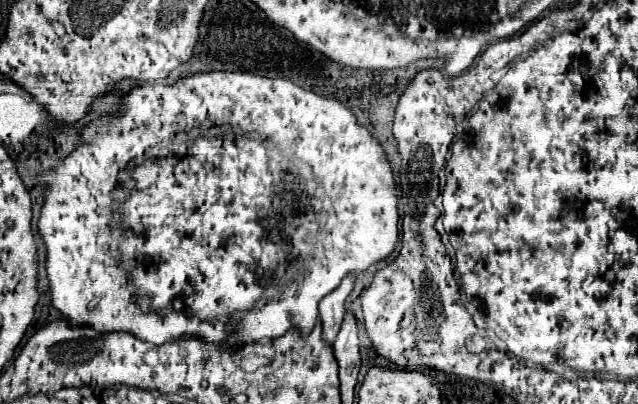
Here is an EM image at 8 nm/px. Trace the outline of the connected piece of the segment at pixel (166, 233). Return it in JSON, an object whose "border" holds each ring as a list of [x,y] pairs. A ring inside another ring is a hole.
{"border":[[[203,72],[203,74],[193,74],[185,80],[179,80],[173,86],[155,84],[155,86],[133,88],[127,96],[121,98],[121,104],[125,106],[125,112],[121,116],[103,116],[103,118],[91,122],[89,126],[85,126],[81,132],[83,144],[79,144],[77,150],[69,158],[63,160],[63,164],[59,164],[57,168],[53,168],[49,172],[39,174],[39,184],[47,188],[45,206],[43,206],[41,218],[39,218],[39,232],[47,244],[47,276],[51,282],[53,306],[71,324],[75,324],[75,326],[89,324],[97,332],[131,332],[137,338],[147,340],[147,342],[157,344],[157,346],[171,340],[171,338],[179,338],[183,334],[197,334],[207,342],[219,342],[219,340],[225,340],[229,324],[233,324],[239,330],[239,336],[235,336],[237,344],[239,344],[239,340],[247,342],[247,340],[281,336],[287,332],[287,328],[291,328],[295,324],[303,332],[309,332],[309,330],[313,330],[313,326],[319,318],[317,304],[323,296],[333,292],[345,276],[357,276],[359,272],[367,270],[375,262],[385,260],[393,252],[393,248],[397,244],[397,234],[399,234],[399,230],[397,230],[399,212],[397,212],[397,188],[395,188],[391,164],[387,162],[387,156],[385,156],[381,144],[371,136],[371,132],[367,128],[357,124],[357,118],[339,100],[325,98],[325,96],[319,96],[315,92],[303,90],[285,78],[263,78],[263,76],[245,74],[245,72],[243,74],[241,72]],[[181,132],[191,132],[188,136],[191,144],[181,144],[179,150],[171,150],[171,156],[167,156],[167,158],[149,158],[149,160],[145,160],[145,164],[135,166],[135,170],[131,174],[131,178],[135,180],[135,188],[129,192],[129,198],[119,206],[123,226],[133,230],[131,234],[123,236],[121,252],[125,256],[125,252],[129,254],[129,250],[133,250],[133,248],[139,250],[133,256],[135,262],[131,264],[129,272],[133,274],[133,284],[139,288],[139,292],[143,294],[141,296],[137,292],[137,288],[131,284],[127,270],[119,266],[119,262],[123,264],[123,256],[121,256],[121,260],[117,260],[115,254],[111,252],[111,220],[117,216],[117,202],[113,202],[113,190],[119,188],[117,178],[119,178],[119,172],[125,170],[127,164],[131,164],[133,160],[149,156],[153,148],[159,148],[165,140],[171,140]],[[319,204],[331,204],[331,208],[327,210],[325,218],[321,218],[321,234],[315,240],[315,232],[319,232],[319,220],[315,220],[315,212],[319,212]]]}

